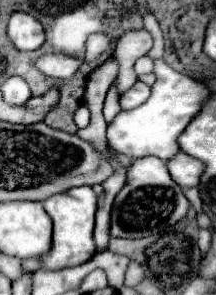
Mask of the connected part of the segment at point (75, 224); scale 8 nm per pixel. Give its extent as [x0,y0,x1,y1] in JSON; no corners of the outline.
[39,187,97,269]

